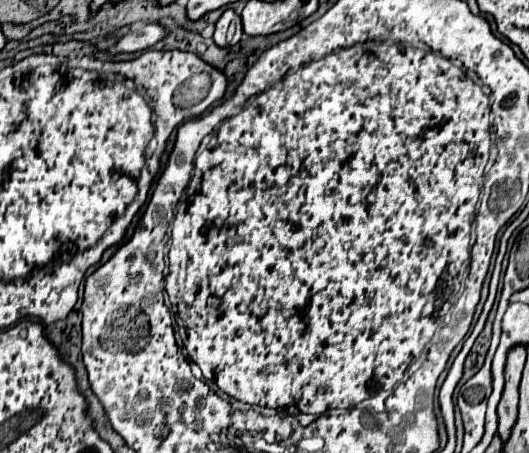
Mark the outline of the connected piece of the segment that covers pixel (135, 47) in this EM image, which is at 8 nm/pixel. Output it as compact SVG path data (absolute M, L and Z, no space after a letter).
M149 23L139 31L129 31L115 47L111 47L111 53L135 53L135 51L145 51L149 47L153 47L157 41L161 41L167 35L167 29L159 23Z

